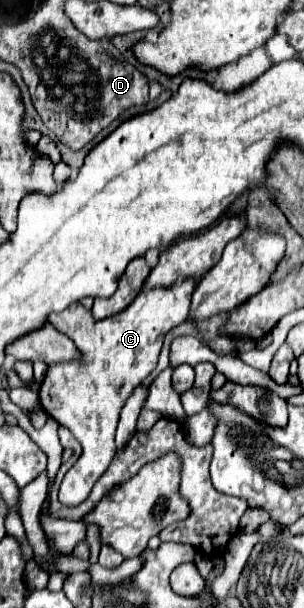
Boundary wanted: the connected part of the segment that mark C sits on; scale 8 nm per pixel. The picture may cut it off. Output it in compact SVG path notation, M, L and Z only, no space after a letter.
M180 282L174 290L142 290L126 312L97 322L90 310L86 312L80 306L80 302L74 302L74 306L68 306L62 314L54 314L54 318L50 318L50 324L56 330L62 330L66 336L74 338L76 346L86 350L86 362L82 362L82 366L78 366L78 362L48 366L48 374L38 392L46 414L66 426L82 444L82 456L66 472L58 492L62 506L78 506L84 502L94 482L112 462L116 454L114 432L120 410L134 388L138 388L156 368L166 332L186 320L194 286L196 282Z

